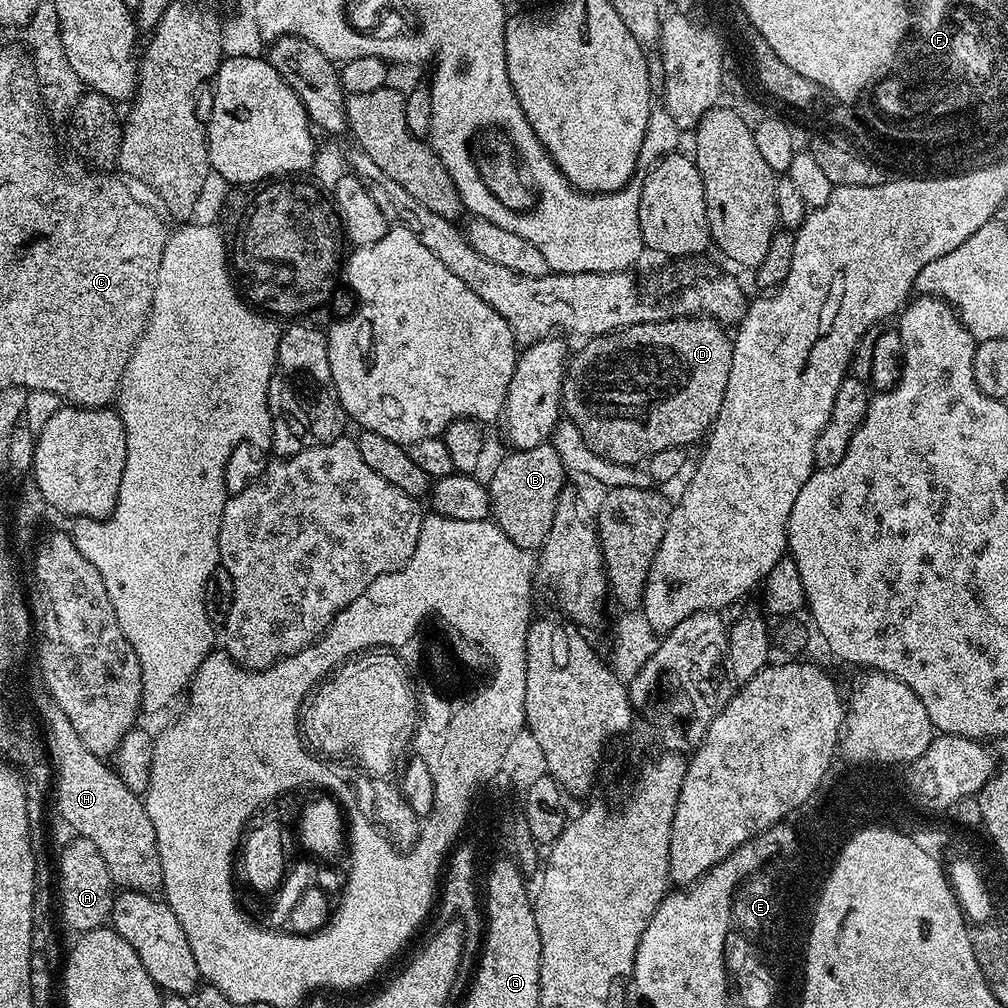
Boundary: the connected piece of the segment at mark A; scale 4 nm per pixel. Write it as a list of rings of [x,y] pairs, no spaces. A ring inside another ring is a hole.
[[[73,835],[71,839],[61,850],[60,860],[58,856],[58,916],[64,919],[66,927],[73,928],[73,933],[79,934],[109,923],[114,885],[110,870],[106,870],[106,861],[102,854],[98,854],[98,846],[81,836]]]

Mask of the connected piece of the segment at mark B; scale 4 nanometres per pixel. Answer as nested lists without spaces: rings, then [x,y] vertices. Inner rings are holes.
[[[548,442],[530,450],[512,450],[509,453],[493,470],[492,477],[486,480],[488,496],[492,499],[491,519],[517,548],[536,550],[550,534],[558,494],[566,487],[566,471],[562,458]]]

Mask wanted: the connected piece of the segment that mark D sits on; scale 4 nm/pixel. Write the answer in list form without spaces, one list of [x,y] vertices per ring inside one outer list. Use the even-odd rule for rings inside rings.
[[[686,316],[675,319],[647,320],[645,324],[635,324],[629,328],[620,328],[616,332],[607,332],[604,336],[593,336],[585,343],[588,345],[577,356],[575,353],[567,361],[564,385],[560,391],[562,412],[578,428],[586,446],[594,454],[600,455],[612,463],[640,466],[651,460],[654,454],[658,454],[667,448],[684,448],[689,446],[688,444],[694,443],[695,440],[703,441],[706,433],[715,424],[718,418],[718,410],[722,410],[722,398],[726,398],[726,382],[730,382],[733,337],[727,327],[717,324],[714,320],[698,316]]]

